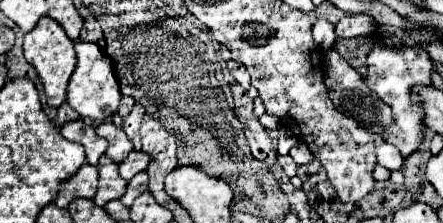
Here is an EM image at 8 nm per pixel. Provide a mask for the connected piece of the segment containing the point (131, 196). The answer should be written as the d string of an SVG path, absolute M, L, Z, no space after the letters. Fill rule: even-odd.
M138 172L138 174L128 182L128 190L126 190L126 194L120 198L120 202L122 202L124 206L132 206L132 202L134 202L142 192L146 192L146 188L148 188L148 174L146 174L146 172Z

